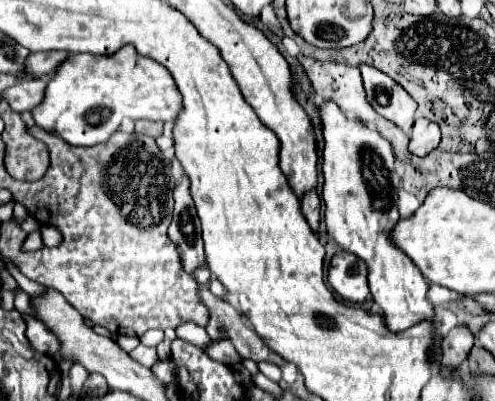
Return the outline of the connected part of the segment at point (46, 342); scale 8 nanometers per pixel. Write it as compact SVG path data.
M25 317L27 323L27 331L25 335L29 337L29 345L39 351L39 353L55 353L59 349L59 341L55 337L51 337L51 333L45 329L45 325L33 317Z

